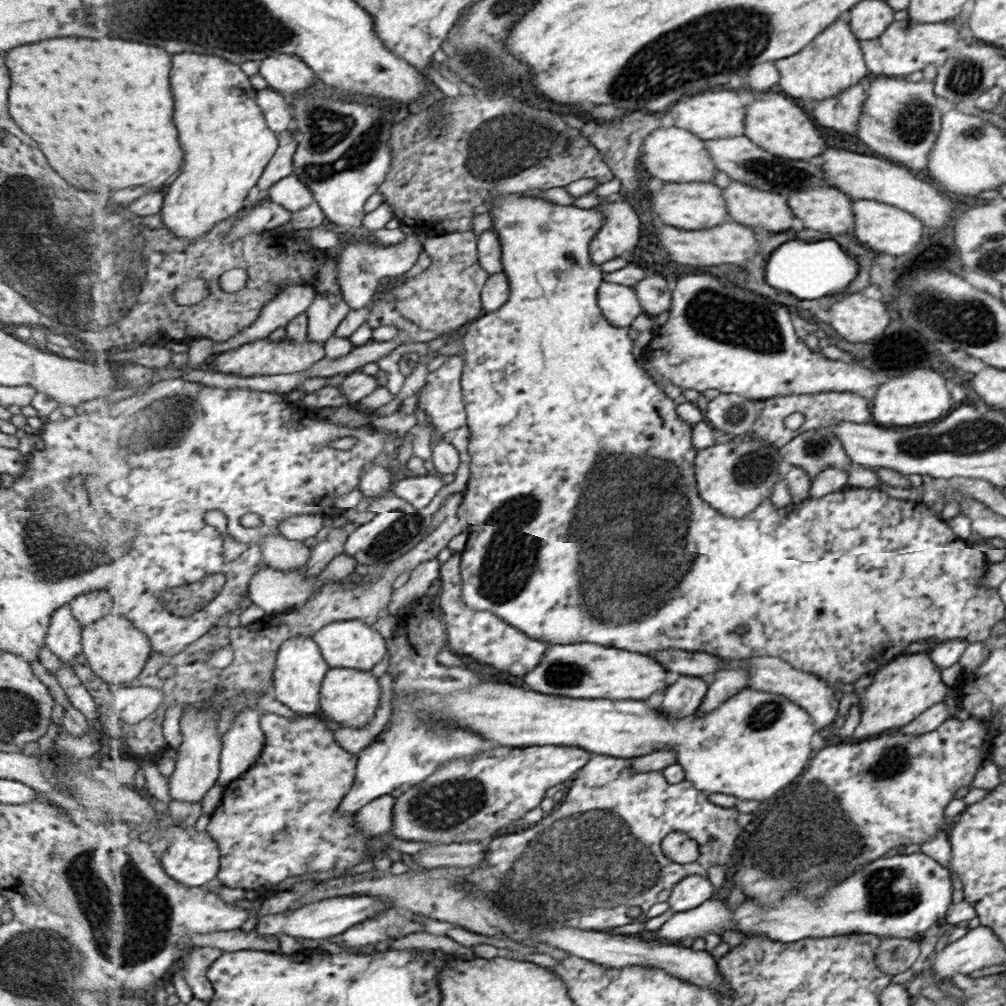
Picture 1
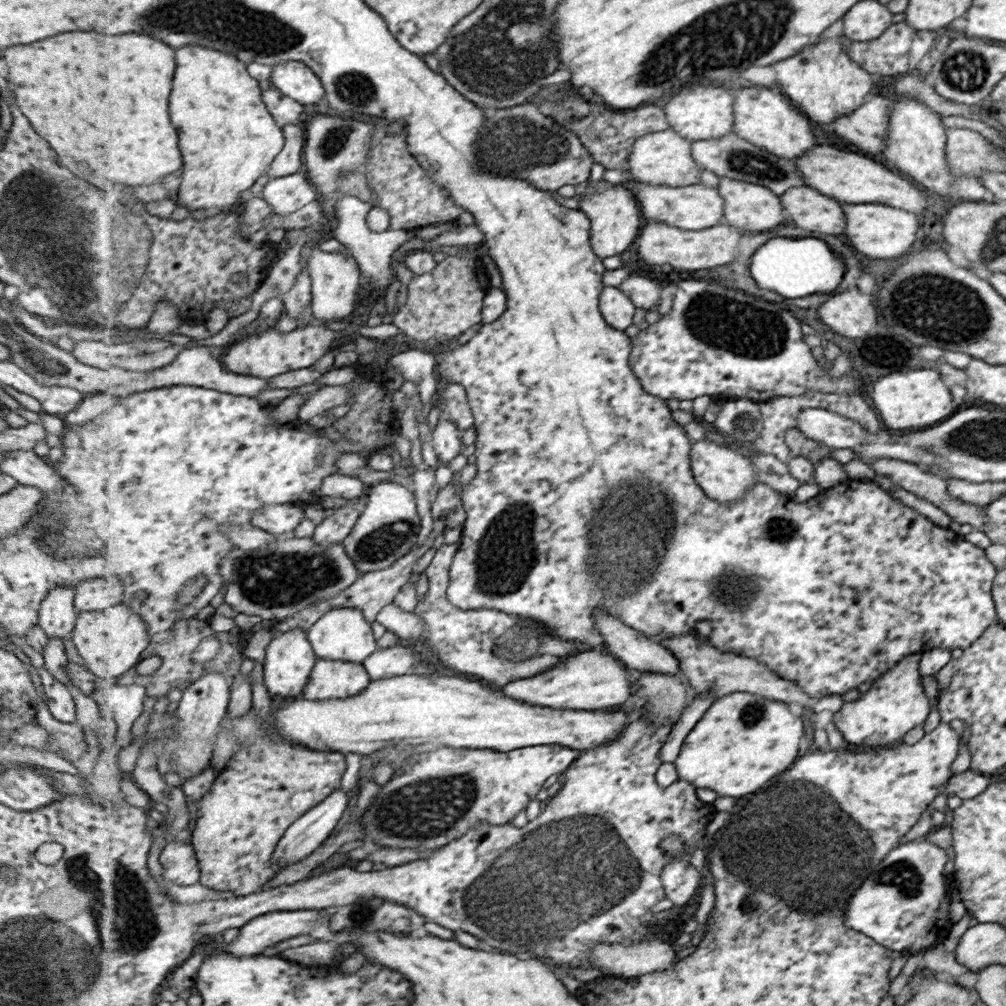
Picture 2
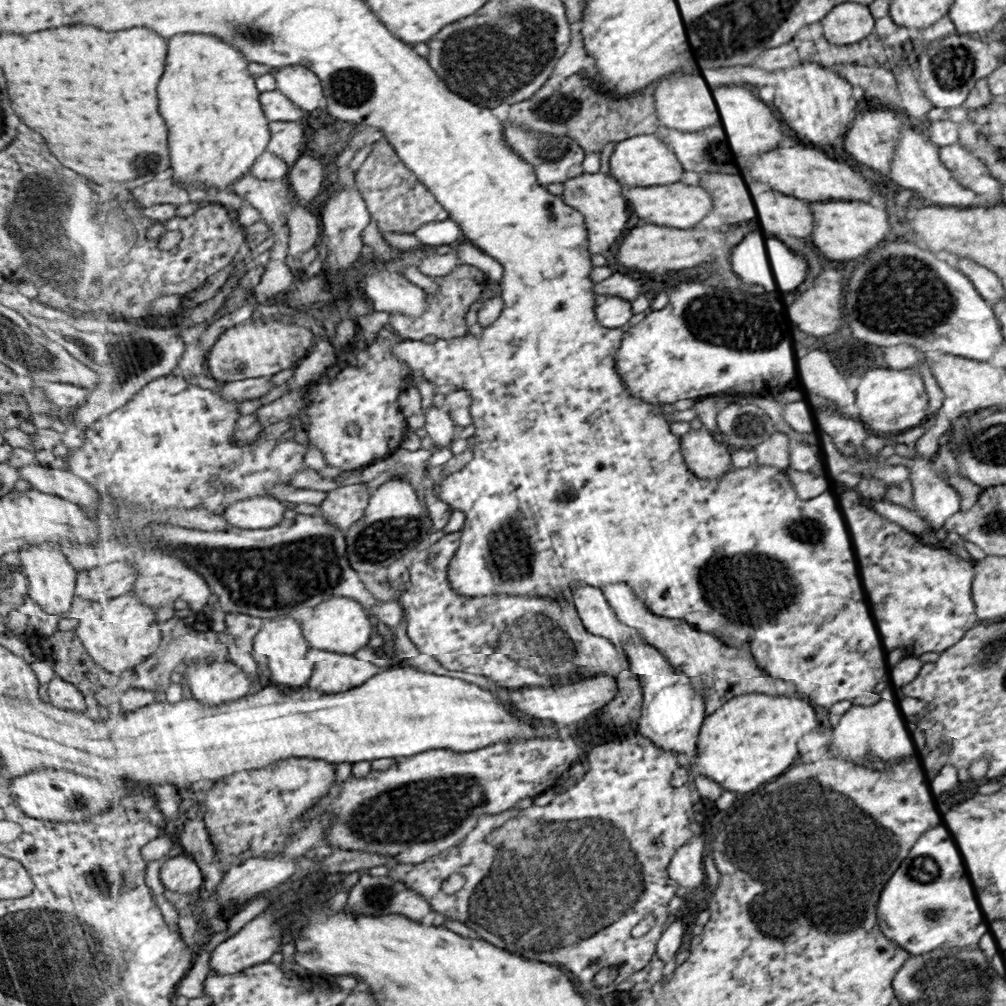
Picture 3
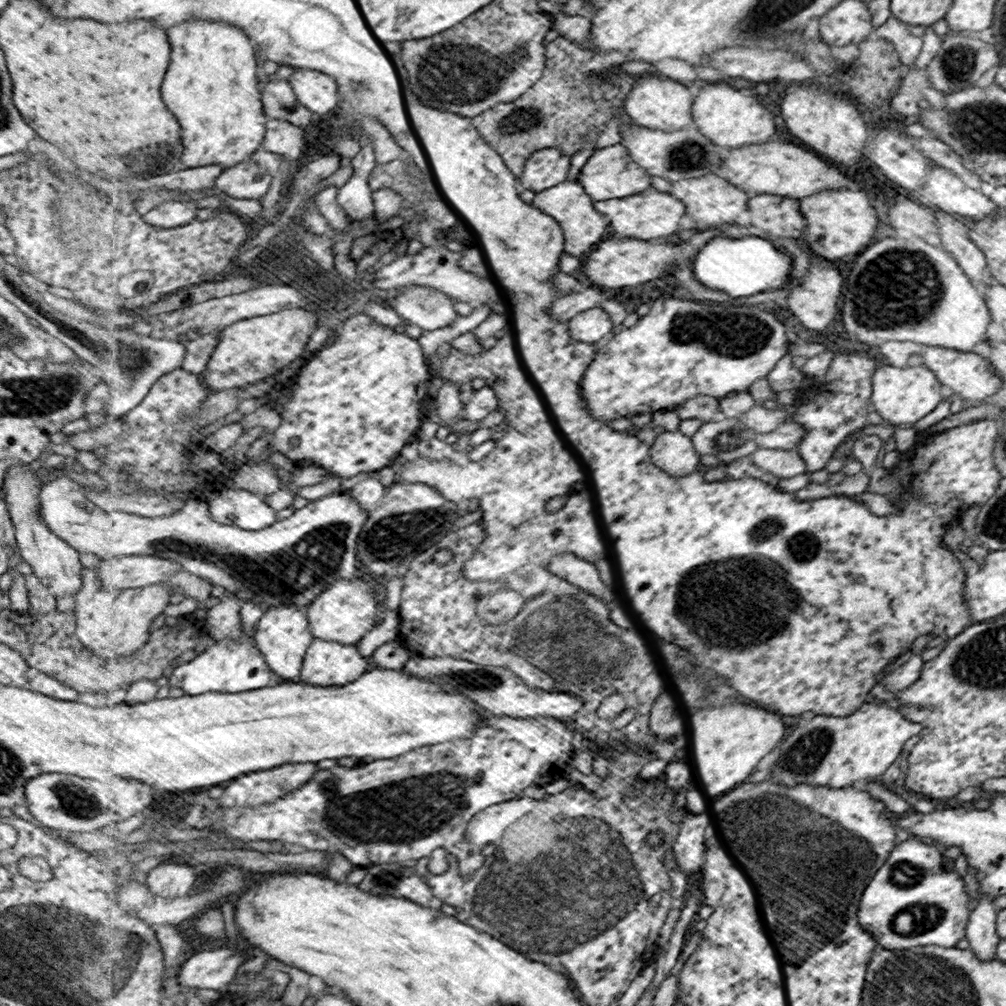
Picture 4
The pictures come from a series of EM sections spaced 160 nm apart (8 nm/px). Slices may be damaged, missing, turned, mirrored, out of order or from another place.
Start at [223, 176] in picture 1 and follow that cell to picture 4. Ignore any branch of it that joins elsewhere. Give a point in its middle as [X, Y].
[214, 85]

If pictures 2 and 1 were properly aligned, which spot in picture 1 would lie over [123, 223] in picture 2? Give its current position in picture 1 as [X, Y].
[115, 223]

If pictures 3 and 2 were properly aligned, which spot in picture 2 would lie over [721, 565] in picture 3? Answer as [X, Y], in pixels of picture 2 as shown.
[716, 569]

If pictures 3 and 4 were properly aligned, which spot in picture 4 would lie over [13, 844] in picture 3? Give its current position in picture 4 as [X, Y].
[8, 842]

